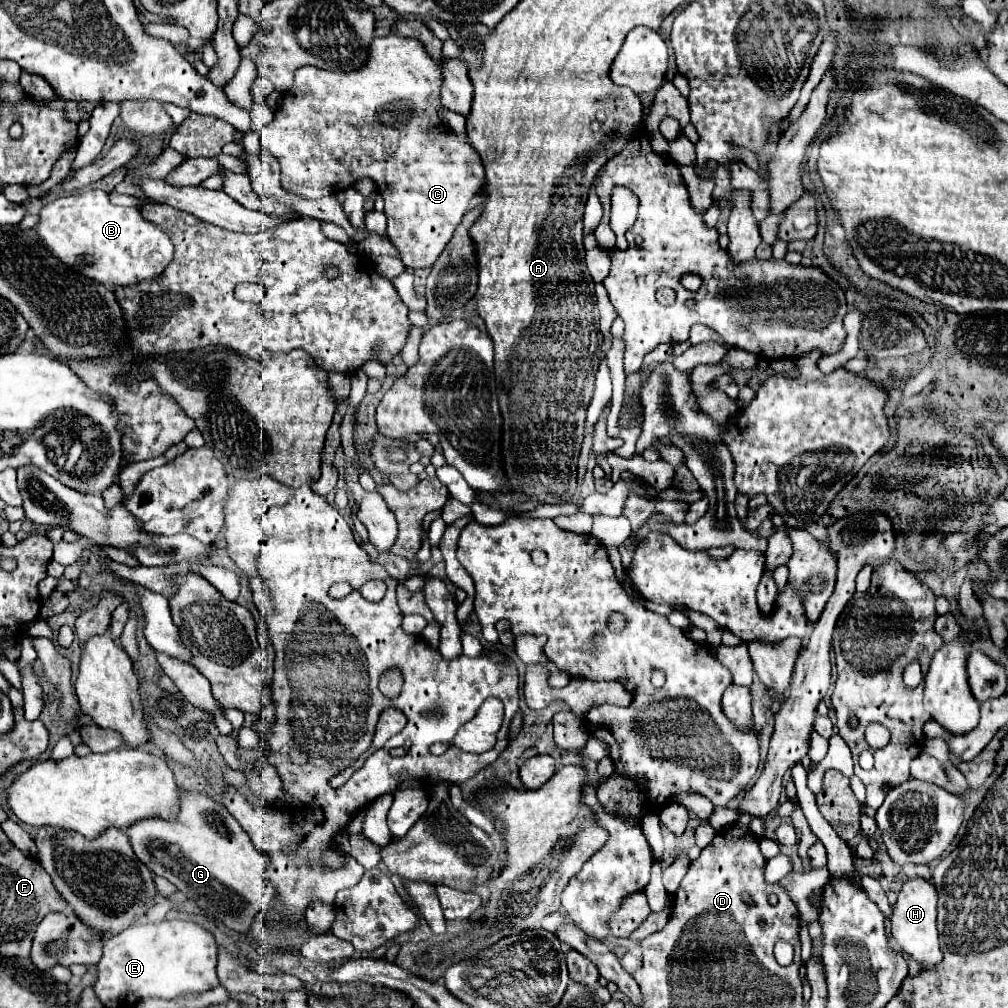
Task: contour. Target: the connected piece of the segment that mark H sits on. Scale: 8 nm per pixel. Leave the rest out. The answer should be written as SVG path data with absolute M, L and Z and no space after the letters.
M913 877L903 883L903 889L897 897L897 903L893 907L891 915L891 935L899 941L903 951L917 959L921 965L935 965L943 959L939 941L937 941L937 889L933 885L933 879Z

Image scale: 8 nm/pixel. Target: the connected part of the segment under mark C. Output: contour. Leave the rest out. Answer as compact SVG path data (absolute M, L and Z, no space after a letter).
M399 35L375 37L373 43L371 43L371 55L367 59L367 65L361 71L341 73L341 71L325 71L325 69L317 69L317 67L301 67L301 69L297 69L295 71L295 85L283 95L283 107L275 113L273 121L259 131L261 147L269 149L277 157L277 161L281 165L281 183L283 183L285 191L303 195L307 199L319 199L319 197L337 195L337 193L349 189L355 183L355 179L371 177L377 183L377 193L383 193L383 199L385 199L387 235L389 235L391 243L399 249L403 265L411 267L411 269L423 269L423 267L431 267L435 263L439 253L445 249L445 245L453 237L455 227L459 225L463 215L469 211L471 199L477 197L485 189L485 171L483 171L483 163L479 161L479 155L471 149L469 143L463 143L461 139L457 139L457 135L453 135L453 131L449 127L445 127L441 117L439 117L439 109L443 107L441 101L439 101L441 73L443 73L441 65L437 65L429 57L429 53L427 53L423 43L411 41L411 39L399 37Z

